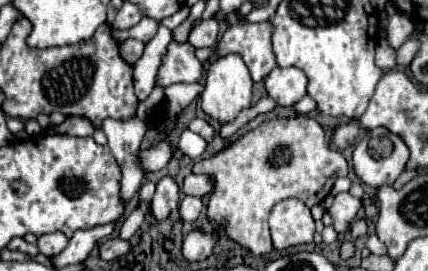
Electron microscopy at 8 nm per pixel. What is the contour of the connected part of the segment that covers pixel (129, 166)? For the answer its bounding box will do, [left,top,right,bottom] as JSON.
[100,117,146,201]

